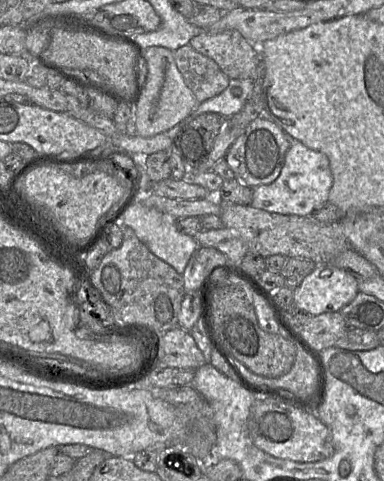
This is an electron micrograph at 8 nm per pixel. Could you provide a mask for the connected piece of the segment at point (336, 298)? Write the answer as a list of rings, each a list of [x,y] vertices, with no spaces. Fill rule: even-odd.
[[[330,262],[317,263],[315,269],[293,290],[293,304],[310,316],[340,311],[359,292],[359,281]]]

